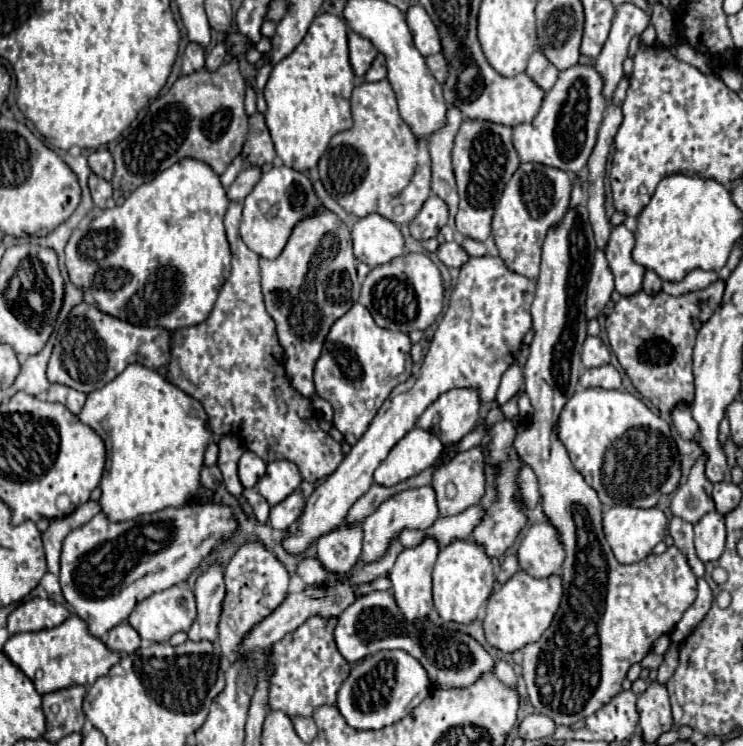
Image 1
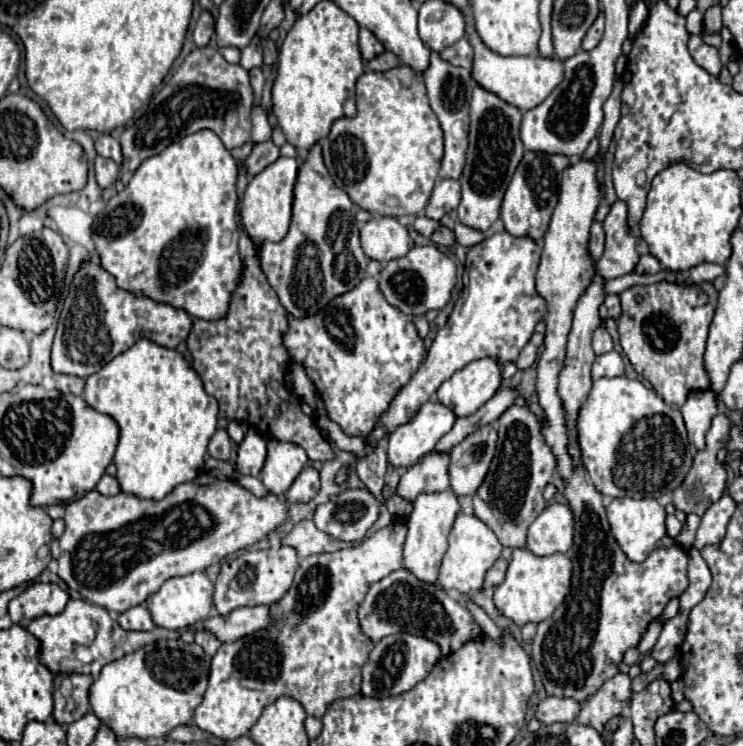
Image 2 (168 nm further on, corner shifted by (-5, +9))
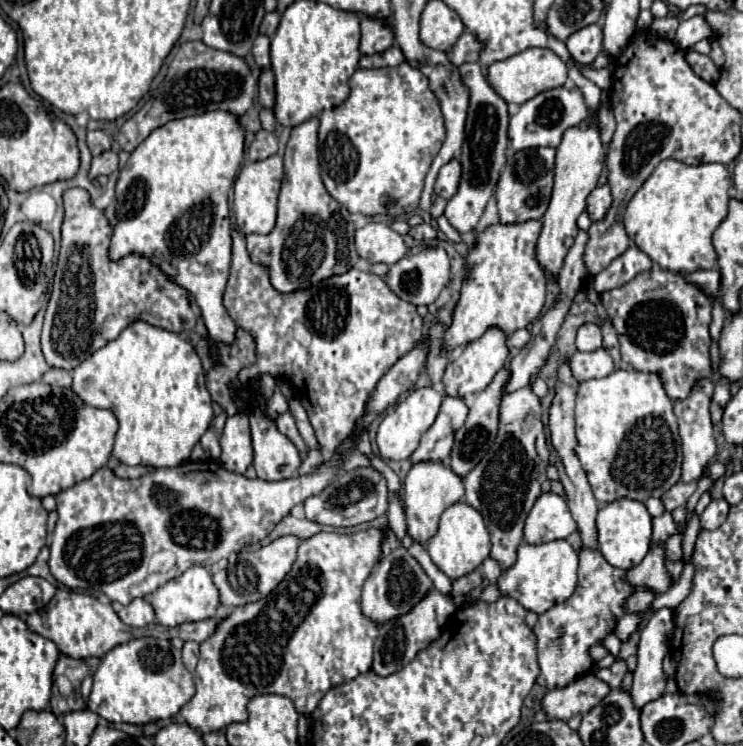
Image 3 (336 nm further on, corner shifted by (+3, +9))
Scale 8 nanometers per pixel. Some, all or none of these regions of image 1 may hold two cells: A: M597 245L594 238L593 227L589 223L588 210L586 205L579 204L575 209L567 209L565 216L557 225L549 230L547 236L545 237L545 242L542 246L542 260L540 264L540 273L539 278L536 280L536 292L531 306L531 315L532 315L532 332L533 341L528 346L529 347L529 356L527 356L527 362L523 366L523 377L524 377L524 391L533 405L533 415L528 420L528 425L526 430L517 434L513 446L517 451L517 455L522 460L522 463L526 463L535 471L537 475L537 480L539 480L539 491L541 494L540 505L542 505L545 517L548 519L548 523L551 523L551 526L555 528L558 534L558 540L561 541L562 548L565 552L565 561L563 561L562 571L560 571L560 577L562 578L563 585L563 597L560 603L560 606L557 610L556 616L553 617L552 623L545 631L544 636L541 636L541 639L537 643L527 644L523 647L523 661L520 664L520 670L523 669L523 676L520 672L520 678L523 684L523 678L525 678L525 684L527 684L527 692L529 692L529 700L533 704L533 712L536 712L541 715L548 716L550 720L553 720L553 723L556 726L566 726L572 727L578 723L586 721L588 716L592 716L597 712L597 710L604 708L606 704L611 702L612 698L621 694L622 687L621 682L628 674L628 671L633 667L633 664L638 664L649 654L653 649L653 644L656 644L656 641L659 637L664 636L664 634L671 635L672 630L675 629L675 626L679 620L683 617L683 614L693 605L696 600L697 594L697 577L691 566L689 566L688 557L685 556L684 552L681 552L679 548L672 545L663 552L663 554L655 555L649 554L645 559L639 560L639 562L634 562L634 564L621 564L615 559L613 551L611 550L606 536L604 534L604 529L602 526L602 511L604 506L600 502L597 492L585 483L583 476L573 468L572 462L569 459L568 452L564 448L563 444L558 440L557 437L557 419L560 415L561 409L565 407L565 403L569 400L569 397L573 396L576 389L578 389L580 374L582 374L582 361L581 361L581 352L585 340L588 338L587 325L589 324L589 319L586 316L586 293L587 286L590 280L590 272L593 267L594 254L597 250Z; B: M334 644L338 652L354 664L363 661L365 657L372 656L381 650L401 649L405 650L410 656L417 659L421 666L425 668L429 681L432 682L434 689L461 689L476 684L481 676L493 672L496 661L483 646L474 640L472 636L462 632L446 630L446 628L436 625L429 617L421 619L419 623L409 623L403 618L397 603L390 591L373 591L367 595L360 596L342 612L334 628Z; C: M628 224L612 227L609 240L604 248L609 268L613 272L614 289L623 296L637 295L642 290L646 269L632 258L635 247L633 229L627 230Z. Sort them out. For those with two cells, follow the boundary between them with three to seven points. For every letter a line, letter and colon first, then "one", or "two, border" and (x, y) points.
A: one
B: one
C: one

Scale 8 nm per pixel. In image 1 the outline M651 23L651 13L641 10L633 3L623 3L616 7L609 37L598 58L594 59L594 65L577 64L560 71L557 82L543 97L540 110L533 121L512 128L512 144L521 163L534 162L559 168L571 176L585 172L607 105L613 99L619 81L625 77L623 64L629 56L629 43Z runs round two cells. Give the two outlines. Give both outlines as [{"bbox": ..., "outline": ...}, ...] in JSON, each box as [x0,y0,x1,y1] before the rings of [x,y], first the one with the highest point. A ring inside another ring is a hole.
[{"bbox":[594,3,651,103],"outline":[[[633,3],[616,7],[609,37],[598,58],[594,59],[595,70],[602,78],[601,93],[606,103],[611,102],[619,81],[625,77],[623,64],[629,56],[630,41],[634,36],[642,34],[651,23],[651,13]]]},{"bbox":[512,64,608,176],"outline":[[[577,64],[560,71],[557,82],[543,97],[533,121],[512,128],[512,144],[519,161],[559,168],[571,176],[585,172],[608,105],[601,90],[602,78],[594,65]]]}]

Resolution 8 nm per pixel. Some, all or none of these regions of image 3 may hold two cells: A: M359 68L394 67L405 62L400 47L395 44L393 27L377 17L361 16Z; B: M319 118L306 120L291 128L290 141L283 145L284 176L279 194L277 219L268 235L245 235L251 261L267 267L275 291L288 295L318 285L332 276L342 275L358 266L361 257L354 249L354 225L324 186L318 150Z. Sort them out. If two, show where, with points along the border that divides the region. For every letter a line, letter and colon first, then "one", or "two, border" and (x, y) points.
A: two, border (394, 44), (380, 52), (363, 54), (361, 56)
B: one

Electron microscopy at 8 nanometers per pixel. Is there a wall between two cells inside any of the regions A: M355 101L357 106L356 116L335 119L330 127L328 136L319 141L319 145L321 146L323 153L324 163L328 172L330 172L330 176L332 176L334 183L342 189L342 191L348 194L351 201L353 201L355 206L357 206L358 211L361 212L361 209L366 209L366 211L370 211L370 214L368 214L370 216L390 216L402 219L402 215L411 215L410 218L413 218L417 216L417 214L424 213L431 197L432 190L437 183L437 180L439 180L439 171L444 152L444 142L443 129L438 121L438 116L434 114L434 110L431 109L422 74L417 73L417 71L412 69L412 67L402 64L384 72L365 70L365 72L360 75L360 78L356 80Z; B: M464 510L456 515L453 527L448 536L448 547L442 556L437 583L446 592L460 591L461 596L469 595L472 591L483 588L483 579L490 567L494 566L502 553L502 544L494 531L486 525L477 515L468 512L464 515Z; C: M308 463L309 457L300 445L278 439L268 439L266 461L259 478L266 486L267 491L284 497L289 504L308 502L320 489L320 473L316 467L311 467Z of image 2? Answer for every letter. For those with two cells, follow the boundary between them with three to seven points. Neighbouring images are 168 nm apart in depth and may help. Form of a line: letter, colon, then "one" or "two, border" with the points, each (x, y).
A: one
B: one
C: two, border (307, 464), (292, 481), (284, 496)

